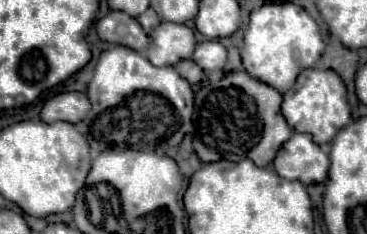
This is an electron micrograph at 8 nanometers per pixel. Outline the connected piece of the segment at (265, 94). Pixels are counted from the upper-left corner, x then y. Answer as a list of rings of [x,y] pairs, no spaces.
[[[230,72],[222,80],[202,86],[196,92],[196,154],[202,162],[238,162],[250,158],[256,166],[268,166],[276,158],[276,150],[292,134],[280,114],[280,104],[282,94],[260,80],[250,78],[248,72]]]

